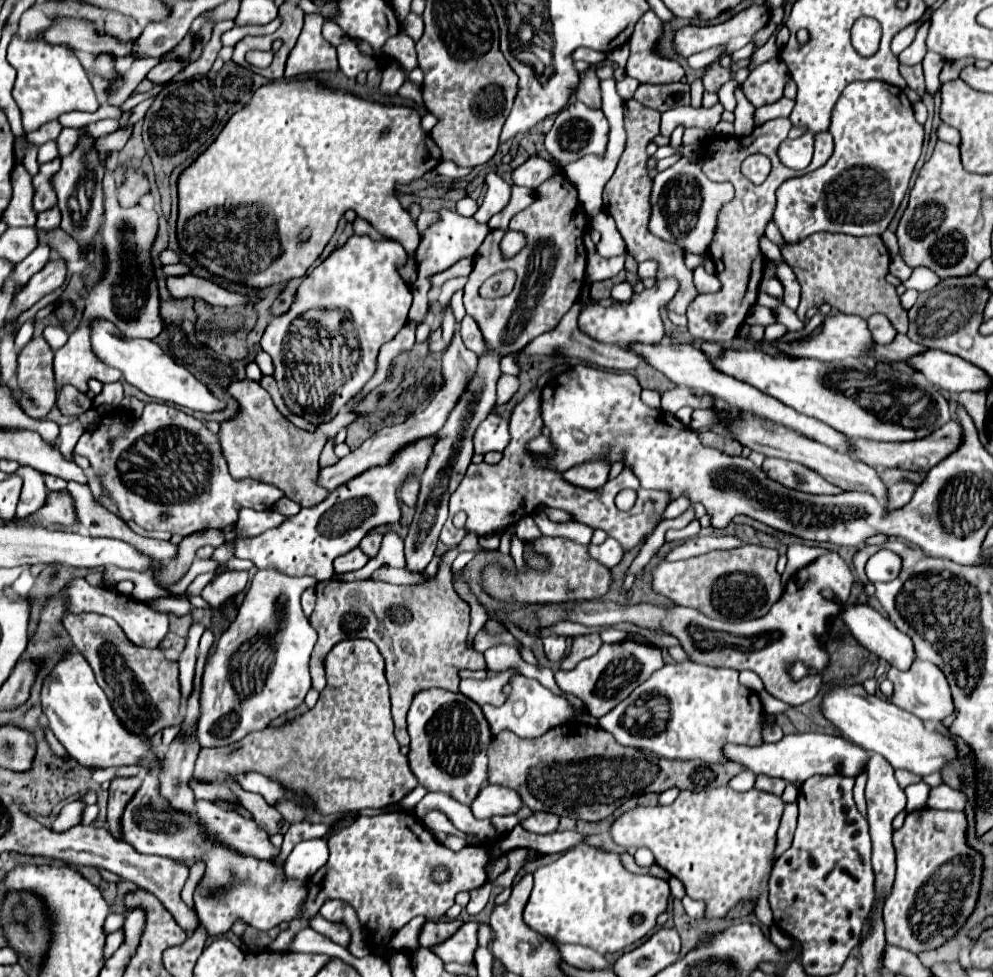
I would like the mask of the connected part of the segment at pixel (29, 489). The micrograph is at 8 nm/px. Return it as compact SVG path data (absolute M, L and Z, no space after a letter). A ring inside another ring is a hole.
M19 467L17 473L19 477L23 477L23 491L21 491L21 499L13 517L13 525L29 525L27 517L31 517L33 513L37 513L41 509L41 505L45 505L45 483L43 483L43 475L37 473L31 467Z

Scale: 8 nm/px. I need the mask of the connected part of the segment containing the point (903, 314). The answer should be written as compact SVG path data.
M813 233L797 243L785 243L781 247L781 255L801 283L801 303L797 309L801 321L807 311L817 309L821 303L829 303L841 313L853 313L863 319L881 313L897 333L907 331L907 311L901 307L895 287L885 281L891 257L879 235L851 237L841 233Z

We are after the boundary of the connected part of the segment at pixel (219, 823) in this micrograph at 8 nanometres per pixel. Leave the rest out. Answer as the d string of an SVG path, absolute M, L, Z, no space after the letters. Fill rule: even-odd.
M205 800L197 801L197 815L211 839L221 839L219 843L229 845L237 853L259 859L275 859L281 853L281 849L273 847L269 835L257 827L253 819L241 817L235 811L225 811Z

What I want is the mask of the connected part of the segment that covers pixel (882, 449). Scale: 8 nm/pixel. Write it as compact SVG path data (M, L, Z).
M957 421L945 423L941 429L931 433L929 437L923 437L921 441L905 441L905 443L879 443L879 441L865 441L865 439L853 439L853 457L871 465L871 467L899 467L907 471L929 471L935 467L943 457L947 457L961 439L961 427Z

